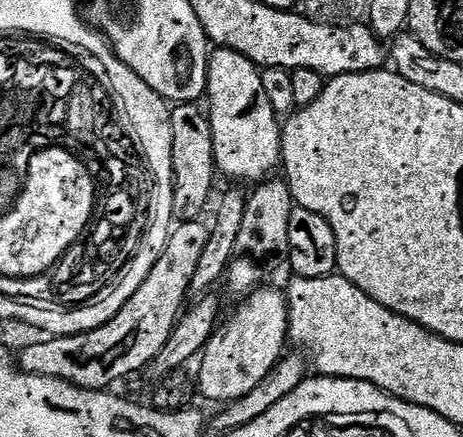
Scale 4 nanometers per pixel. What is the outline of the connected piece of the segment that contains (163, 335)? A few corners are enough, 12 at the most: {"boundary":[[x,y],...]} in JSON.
{"boundary":[[187,220],[105,326],[51,336],[18,367],[110,389],[169,342],[212,225]]}

